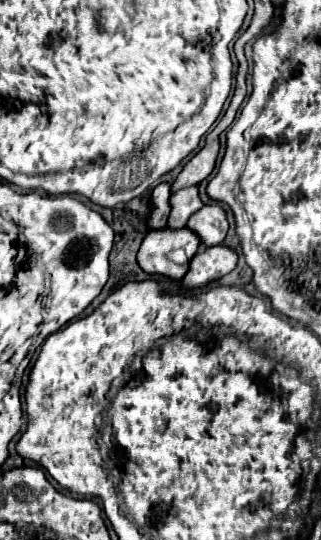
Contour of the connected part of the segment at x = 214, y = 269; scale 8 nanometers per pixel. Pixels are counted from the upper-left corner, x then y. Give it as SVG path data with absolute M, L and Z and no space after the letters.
M214 246L210 250L200 250L192 262L190 270L182 278L182 288L196 290L208 286L210 282L220 280L222 276L230 274L236 266L236 252L226 246Z

